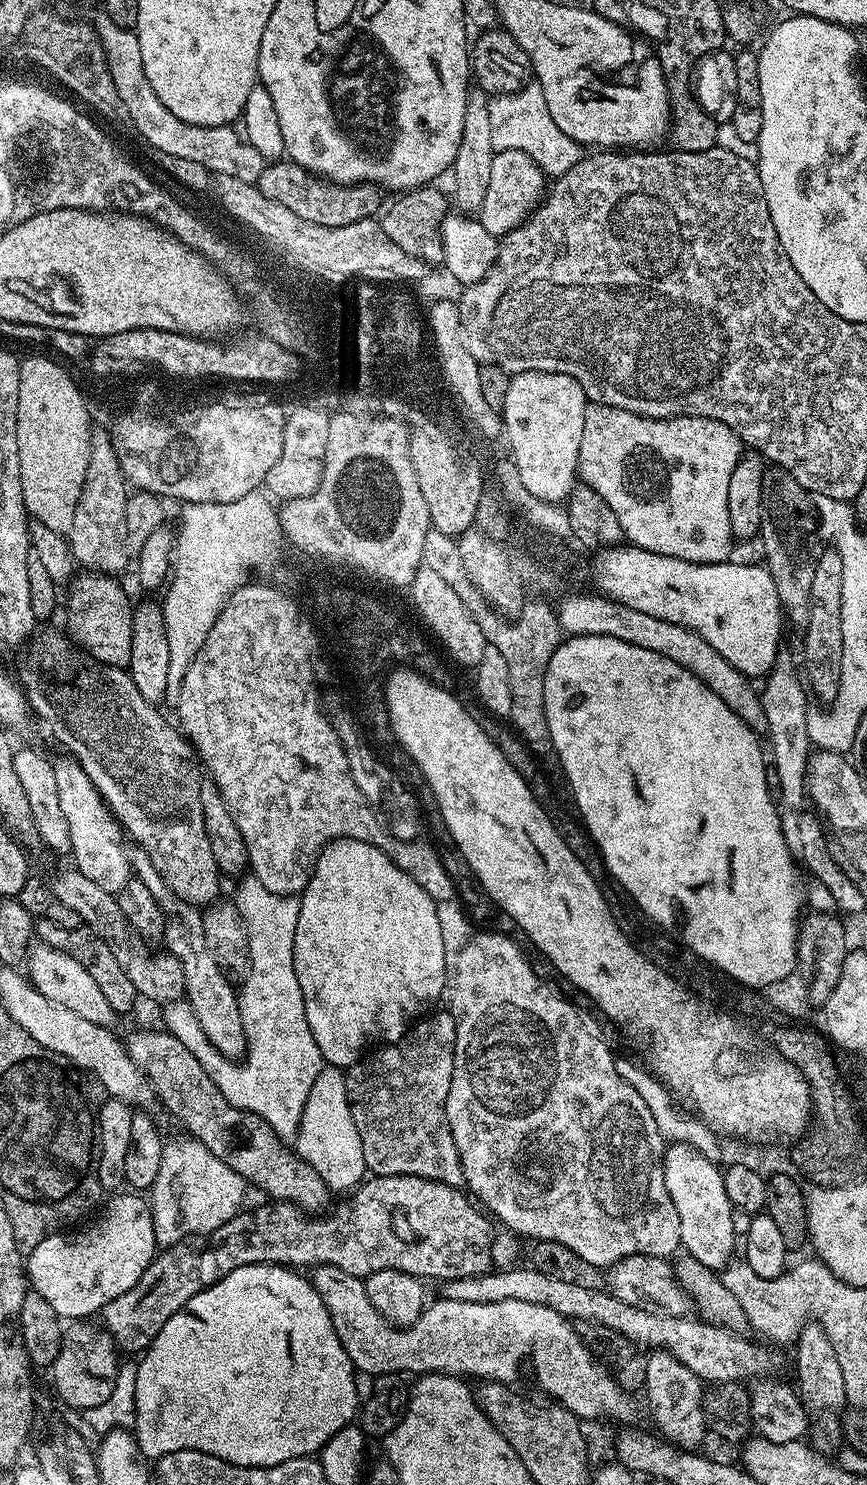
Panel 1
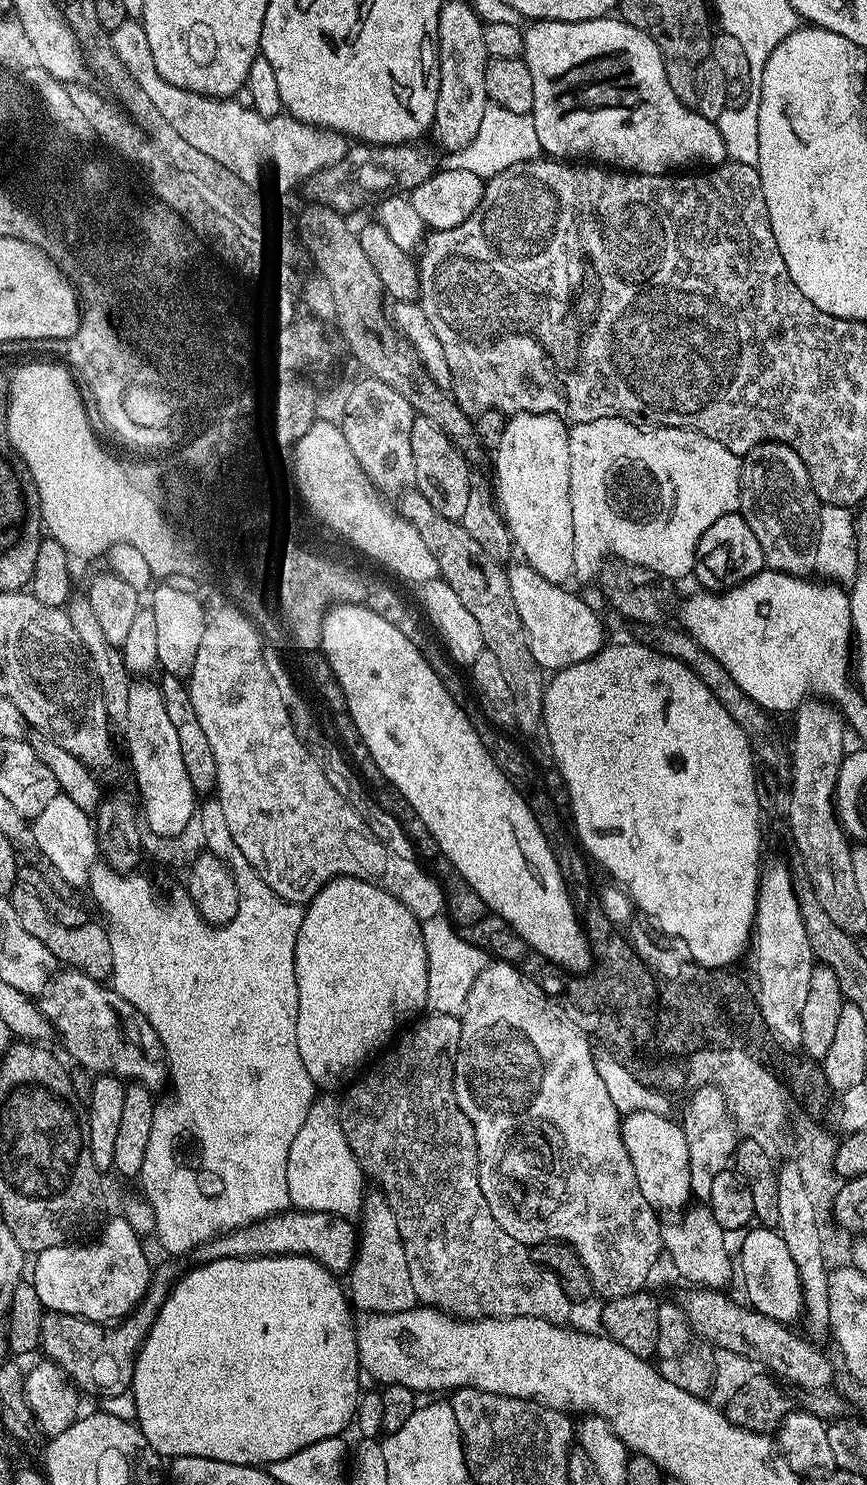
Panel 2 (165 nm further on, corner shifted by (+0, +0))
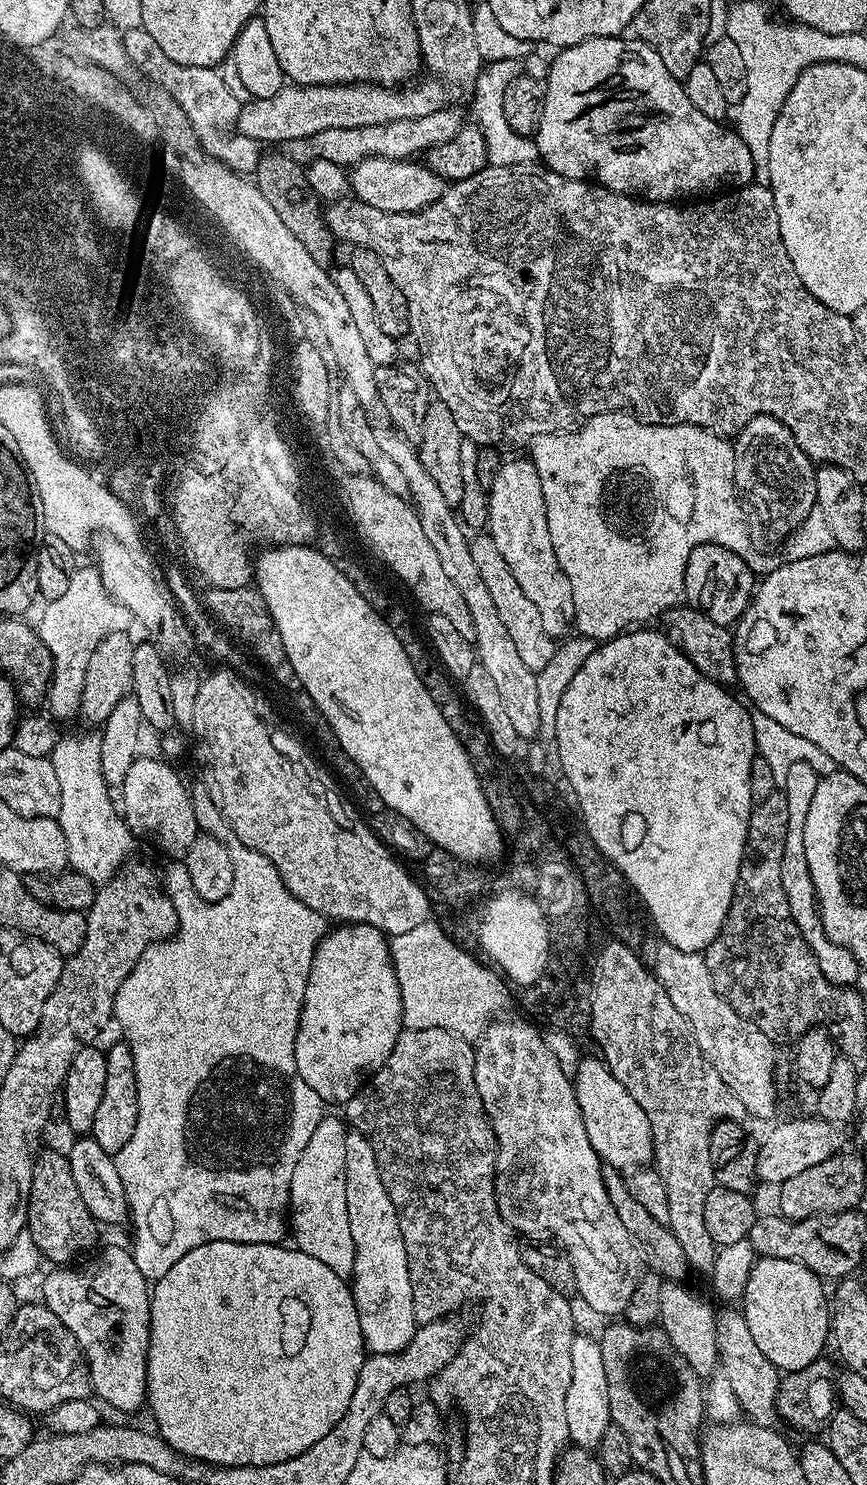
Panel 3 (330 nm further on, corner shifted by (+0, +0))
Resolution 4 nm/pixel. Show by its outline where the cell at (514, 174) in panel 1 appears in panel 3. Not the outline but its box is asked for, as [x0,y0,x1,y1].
[350,156,446,212]

